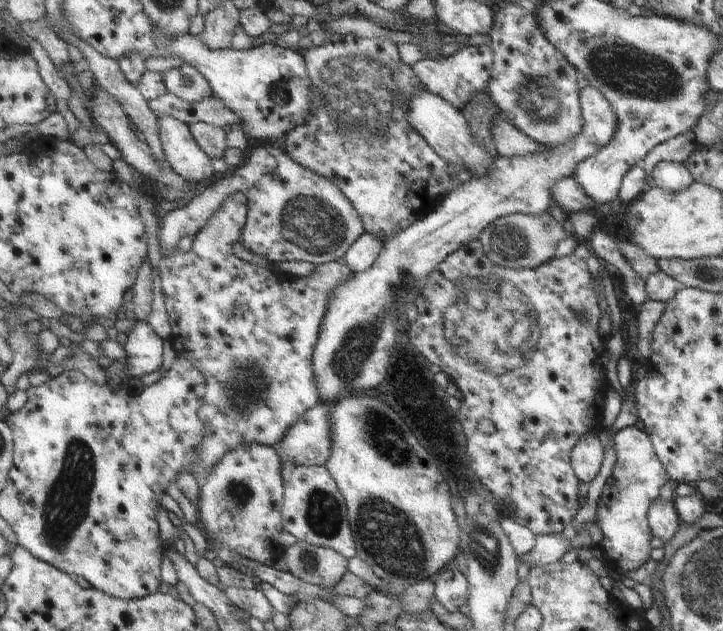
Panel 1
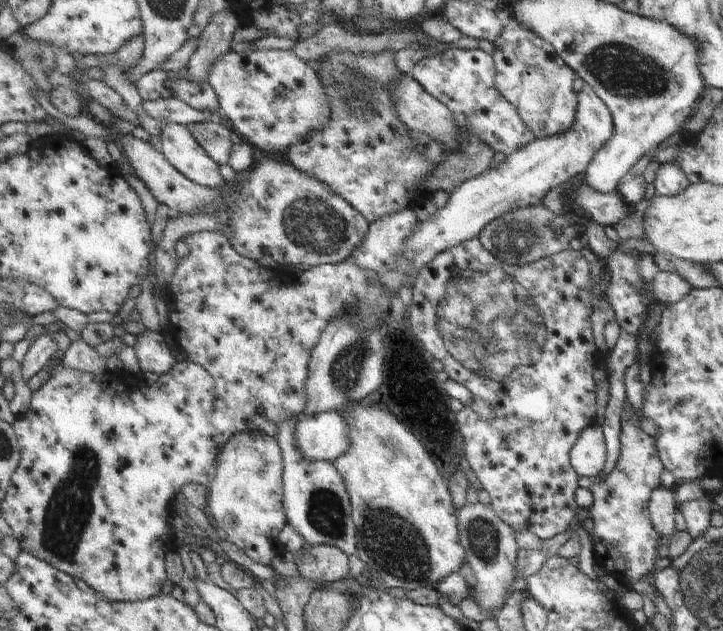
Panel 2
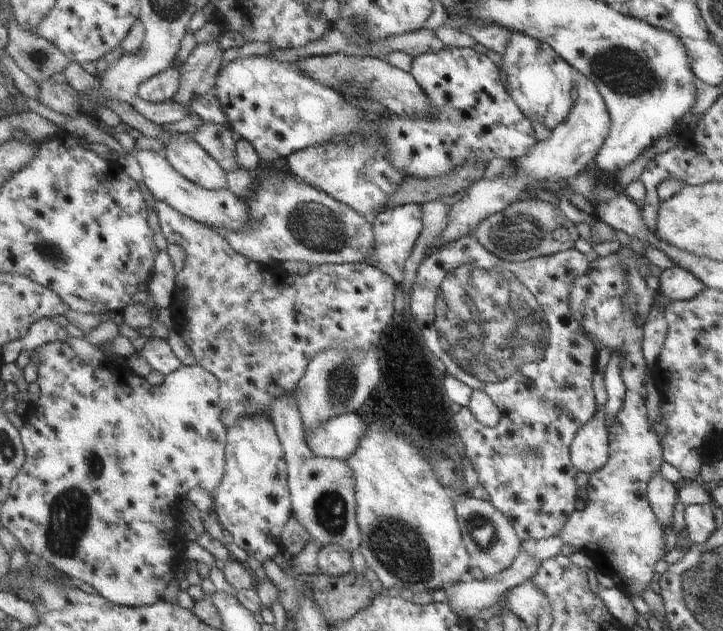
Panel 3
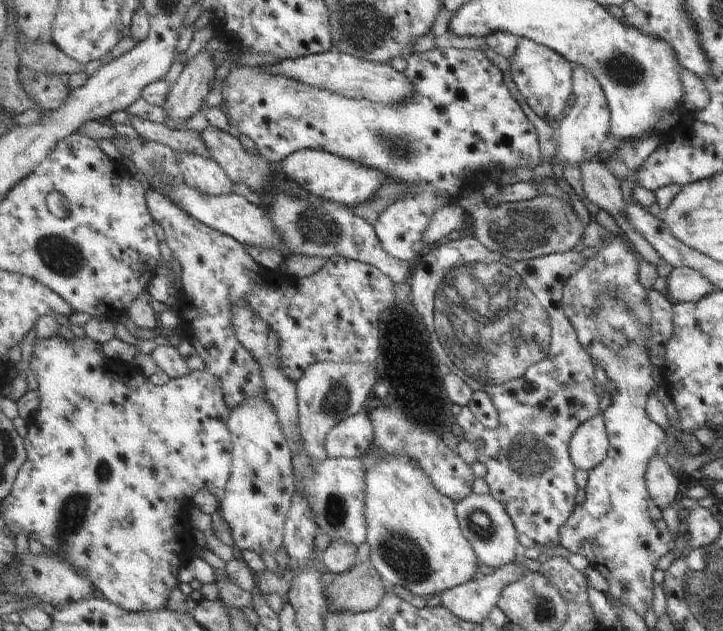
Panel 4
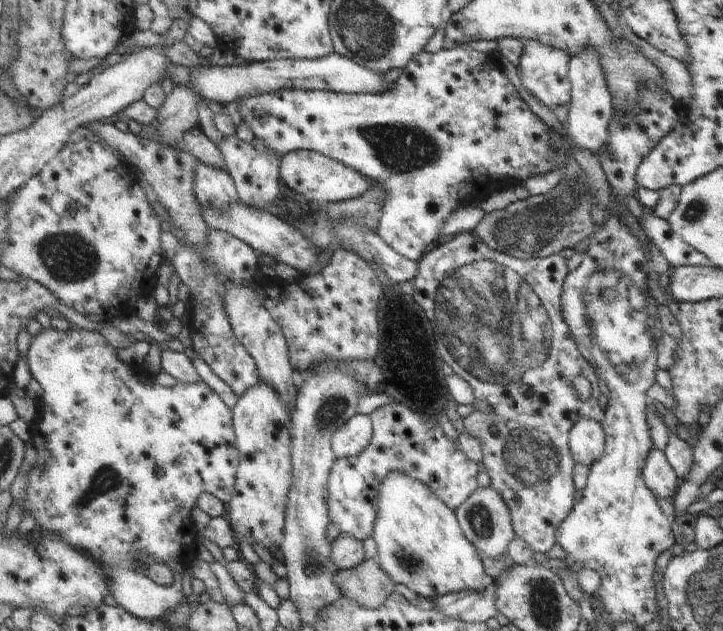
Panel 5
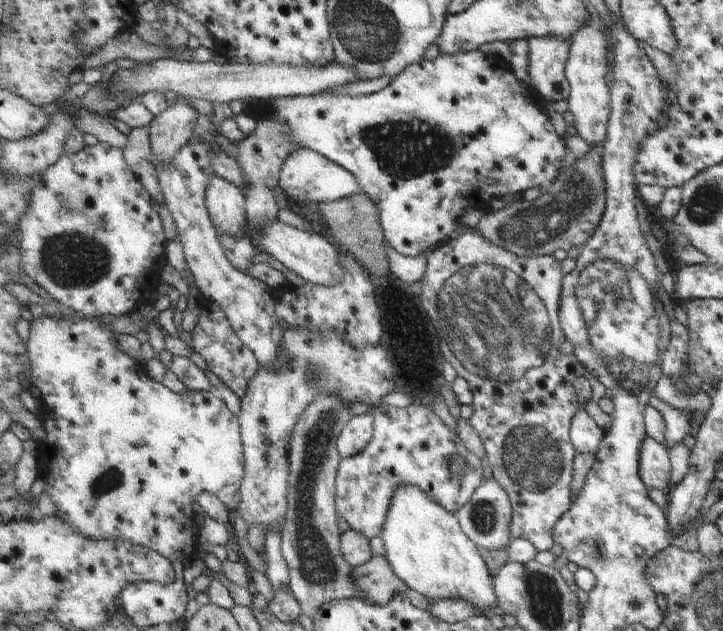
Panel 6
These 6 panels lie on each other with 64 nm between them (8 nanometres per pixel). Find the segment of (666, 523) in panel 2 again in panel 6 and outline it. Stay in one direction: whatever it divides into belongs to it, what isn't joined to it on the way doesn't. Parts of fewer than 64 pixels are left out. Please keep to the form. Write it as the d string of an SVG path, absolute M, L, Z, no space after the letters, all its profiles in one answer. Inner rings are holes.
M647 436L643 442L639 470L641 470L643 482L649 488L655 488L668 496L671 467L665 445L656 442L653 436Z

